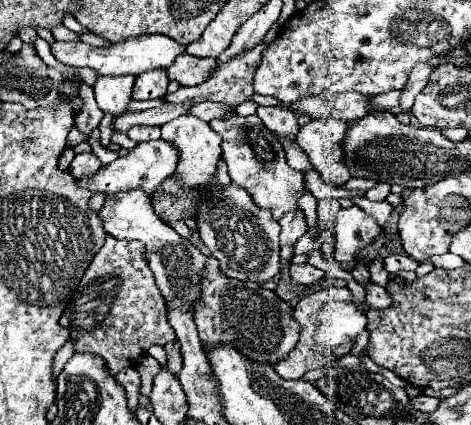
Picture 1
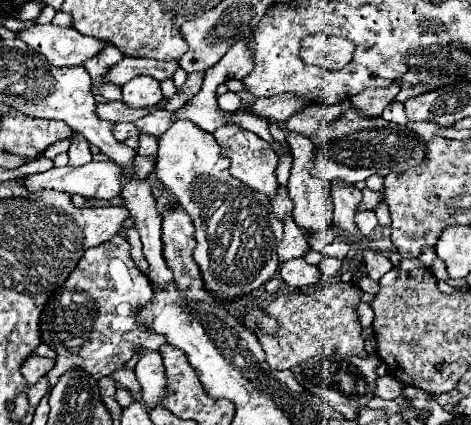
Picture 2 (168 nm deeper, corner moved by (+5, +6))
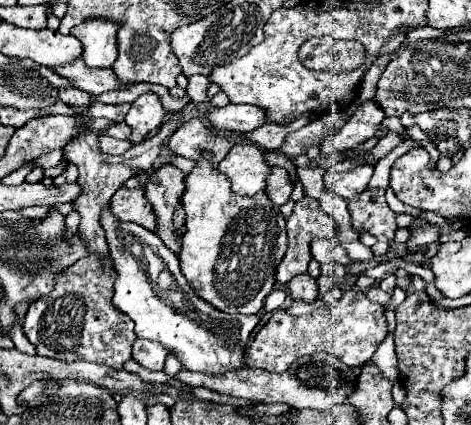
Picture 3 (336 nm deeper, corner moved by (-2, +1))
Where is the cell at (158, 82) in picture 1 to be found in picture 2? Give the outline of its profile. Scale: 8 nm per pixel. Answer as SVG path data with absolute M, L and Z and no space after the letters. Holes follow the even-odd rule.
M132 78L132 82L122 86L122 102L130 108L154 108L160 98L160 82L154 78Z

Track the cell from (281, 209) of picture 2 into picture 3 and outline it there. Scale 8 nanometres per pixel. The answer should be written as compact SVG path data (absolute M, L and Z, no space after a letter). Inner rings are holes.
M273 167L271 175L267 177L267 195L269 199L281 207L283 203L289 201L293 191L293 183L289 181L289 173L283 167Z

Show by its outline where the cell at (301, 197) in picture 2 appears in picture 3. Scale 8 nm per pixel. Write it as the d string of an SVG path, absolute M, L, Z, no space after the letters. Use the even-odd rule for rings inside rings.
M313 239L311 241L311 255L319 263L343 263L343 265L353 263L347 257L343 245L339 245L335 239Z

